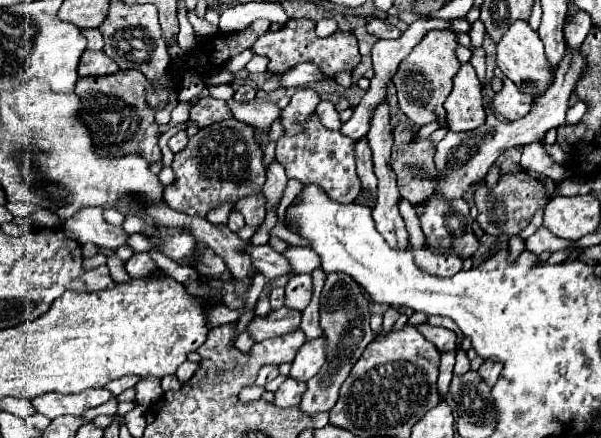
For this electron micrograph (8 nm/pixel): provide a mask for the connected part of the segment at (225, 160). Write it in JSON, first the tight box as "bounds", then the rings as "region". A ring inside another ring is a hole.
{"bounds":[163,119,265,217],"region":[[[225,119],[209,129],[199,129],[187,147],[173,157],[175,181],[165,187],[163,199],[175,211],[207,217],[211,209],[223,203],[237,203],[243,197],[261,193],[265,183],[263,151],[255,141],[255,129],[245,121]]]}

